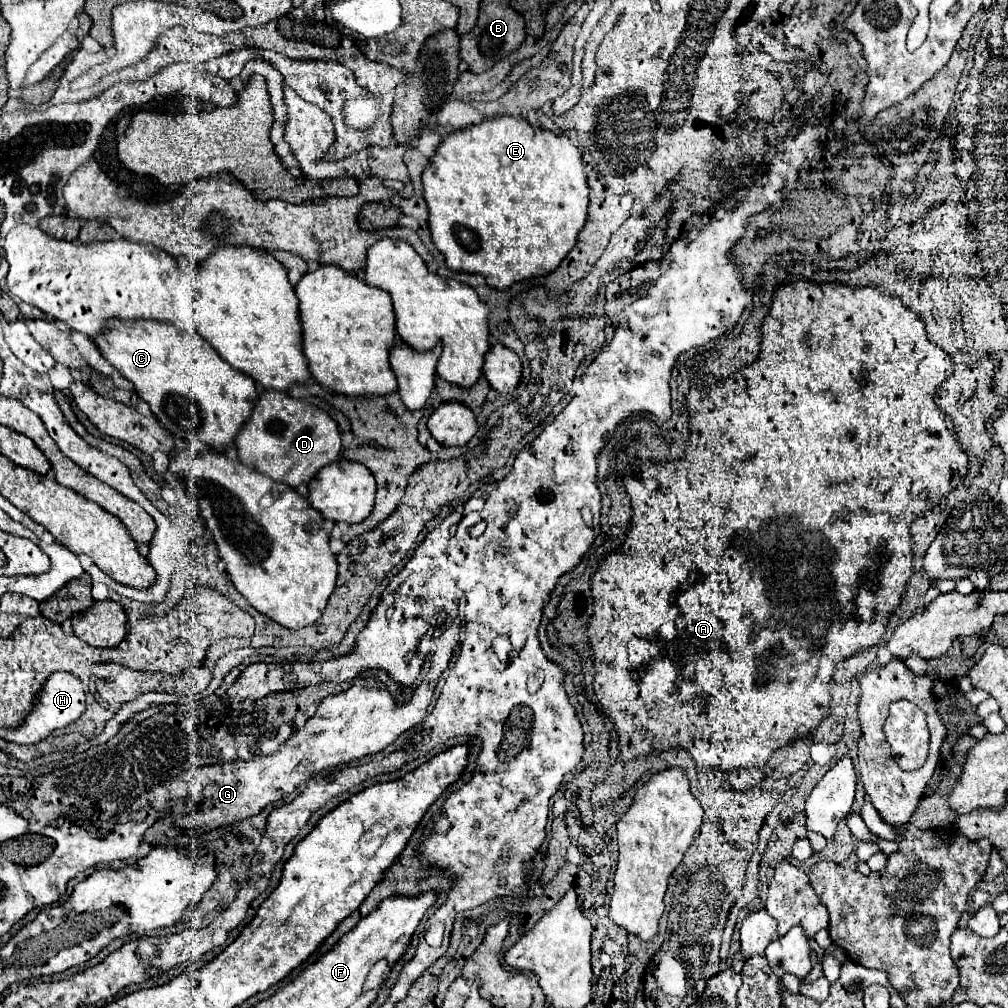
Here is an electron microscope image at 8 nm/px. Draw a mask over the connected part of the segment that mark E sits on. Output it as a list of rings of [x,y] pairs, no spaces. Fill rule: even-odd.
[[[494,116],[494,118],[482,120],[480,124],[460,128],[460,130],[448,134],[440,142],[440,146],[436,148],[434,156],[430,158],[428,166],[422,172],[424,200],[426,200],[428,212],[430,212],[428,226],[430,226],[430,232],[432,232],[432,242],[444,254],[448,268],[470,272],[470,274],[482,274],[486,278],[486,284],[492,286],[492,288],[498,288],[498,290],[510,288],[518,280],[526,280],[526,278],[532,278],[532,276],[544,276],[548,272],[552,272],[564,260],[564,256],[574,248],[576,236],[586,222],[586,216],[588,216],[588,184],[586,184],[584,176],[586,174],[584,174],[584,166],[582,166],[582,154],[568,140],[566,134],[554,134],[546,128],[534,128],[528,120],[514,118],[514,116]]]

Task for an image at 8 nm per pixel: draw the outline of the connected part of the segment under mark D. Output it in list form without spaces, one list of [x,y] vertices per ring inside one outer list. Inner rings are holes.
[[[262,390],[262,396],[254,402],[250,418],[236,434],[234,444],[242,464],[254,466],[258,472],[292,488],[302,482],[308,484],[320,468],[336,462],[342,454],[342,438],[336,420],[318,406],[278,390]]]

